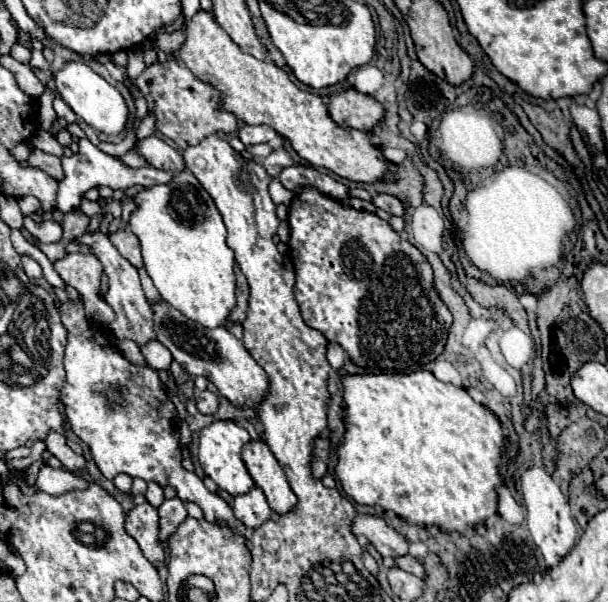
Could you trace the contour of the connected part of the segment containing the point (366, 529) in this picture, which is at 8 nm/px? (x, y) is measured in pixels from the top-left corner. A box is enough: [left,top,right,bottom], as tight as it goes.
[354,516,408,556]

